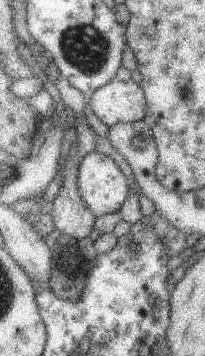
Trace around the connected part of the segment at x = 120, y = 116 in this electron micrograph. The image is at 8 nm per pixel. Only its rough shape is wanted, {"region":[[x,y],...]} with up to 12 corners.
{"region":[[115,79],[90,106],[112,127],[145,120],[140,83]]}

